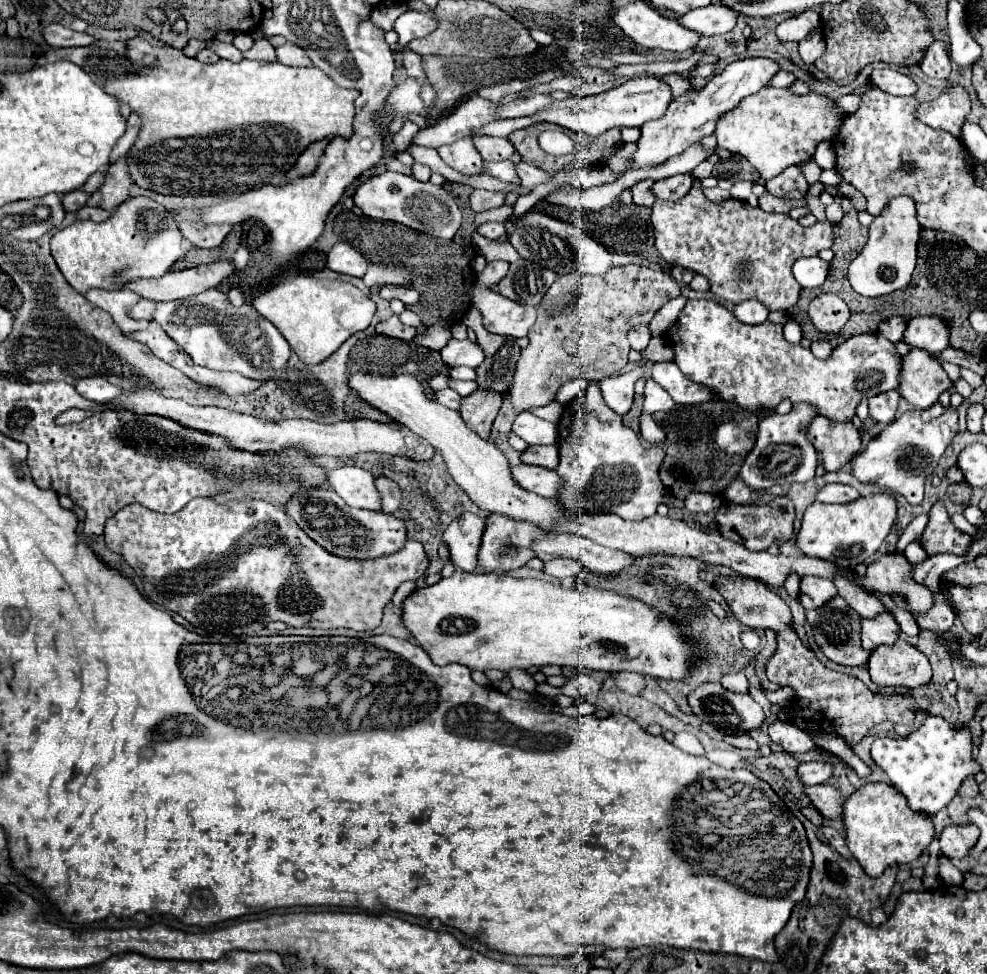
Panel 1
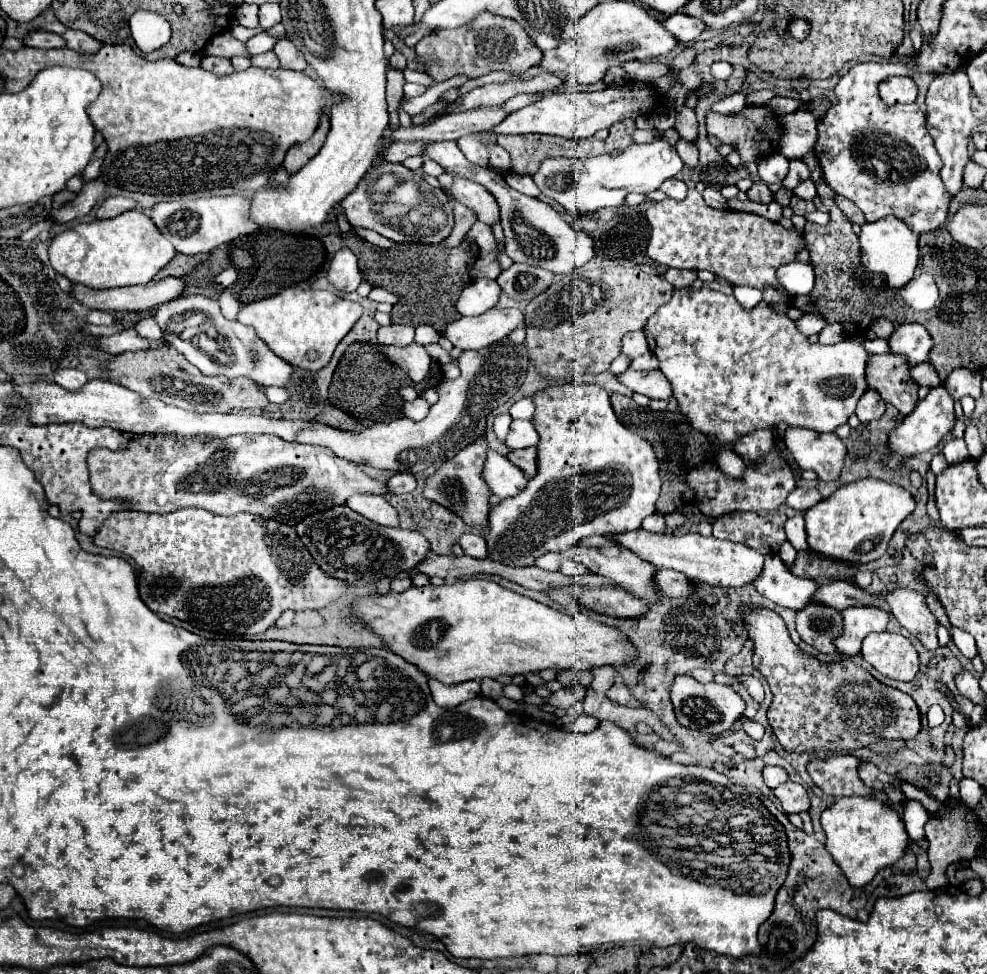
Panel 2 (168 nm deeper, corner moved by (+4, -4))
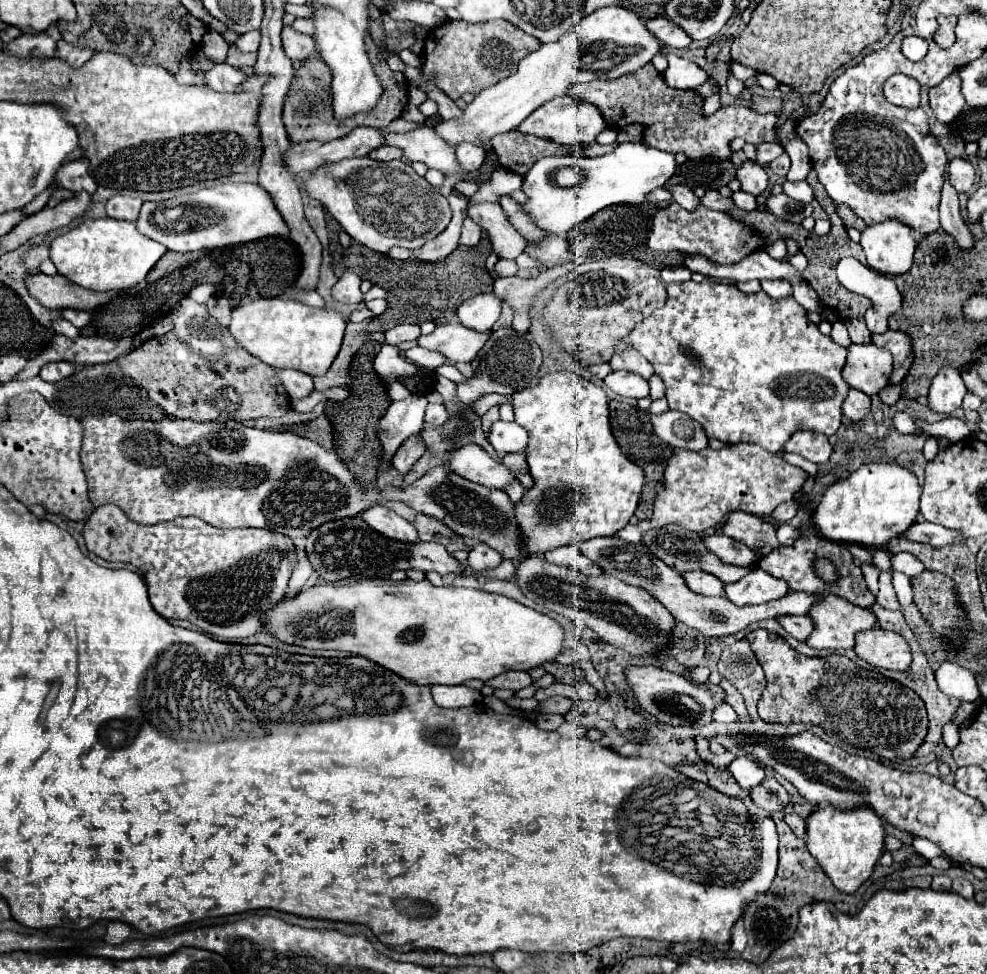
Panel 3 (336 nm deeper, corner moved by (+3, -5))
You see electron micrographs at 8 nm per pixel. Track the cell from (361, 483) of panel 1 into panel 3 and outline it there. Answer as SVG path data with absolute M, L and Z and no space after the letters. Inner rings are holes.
M385 505L369 507L367 511L361 513L361 517L367 525L377 529L385 537L391 537L391 539L397 539L397 541L409 541L409 543L419 541L417 531L413 531L413 525L407 519L399 517L395 511L387 509Z

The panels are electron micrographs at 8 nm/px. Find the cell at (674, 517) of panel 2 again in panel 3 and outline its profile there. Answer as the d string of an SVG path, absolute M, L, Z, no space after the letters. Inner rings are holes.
M741 443L741 445L727 445L725 449L713 451L713 449L703 449L703 451L687 451L687 449L677 449L677 453L671 457L665 469L665 489L657 495L655 499L655 509L653 509L653 519L651 521L639 521L639 535L643 535L649 529L661 529L665 525L679 525L687 531L693 533L703 533L709 527L717 527L727 513L733 511L745 511L753 513L759 517L767 517L773 513L773 509L779 503L785 503L793 499L793 495L801 489L805 483L807 473L791 463L787 463L781 455L773 455L765 451L759 445L753 443Z

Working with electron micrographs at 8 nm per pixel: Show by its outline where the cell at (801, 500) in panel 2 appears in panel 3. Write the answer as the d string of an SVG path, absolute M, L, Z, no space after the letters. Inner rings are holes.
M791 499L791 501L787 501L787 503L781 503L775 511L773 511L773 519L775 521L779 521L779 523L783 523L783 521L791 521L795 515L797 515L797 511L799 511L799 503L795 501L795 499Z

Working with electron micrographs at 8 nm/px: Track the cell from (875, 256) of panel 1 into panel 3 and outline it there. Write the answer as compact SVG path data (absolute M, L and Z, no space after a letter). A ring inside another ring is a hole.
M885 221L861 233L867 265L883 275L903 275L913 265L917 241L901 221Z

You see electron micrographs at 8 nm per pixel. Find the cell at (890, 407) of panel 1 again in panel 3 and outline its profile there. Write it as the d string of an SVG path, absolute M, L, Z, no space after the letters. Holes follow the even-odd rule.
M851 389L845 399L845 405L843 405L843 415L849 417L851 421L859 423L869 411L871 411L871 397L857 389Z

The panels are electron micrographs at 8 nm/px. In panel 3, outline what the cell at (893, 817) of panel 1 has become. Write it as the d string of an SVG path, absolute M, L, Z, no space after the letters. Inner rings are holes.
M819 805L807 819L807 849L819 861L839 891L855 893L867 881L885 853L885 827L879 815L869 805L855 805L851 809L835 809Z

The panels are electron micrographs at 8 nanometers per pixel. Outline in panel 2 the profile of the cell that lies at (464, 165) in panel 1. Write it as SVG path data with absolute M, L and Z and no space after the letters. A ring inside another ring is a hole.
M454 176L454 184L450 188L450 194L460 200L464 206L472 208L474 216L488 224L488 226L494 226L496 222L500 222L500 210L498 210L498 204L494 200L494 196L480 184L476 182L470 182L466 178L460 178L460 176Z

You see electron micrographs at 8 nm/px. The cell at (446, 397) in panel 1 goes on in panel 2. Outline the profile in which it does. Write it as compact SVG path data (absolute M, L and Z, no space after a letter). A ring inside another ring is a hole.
M418 396L418 398L412 400L412 402L404 402L404 404L402 404L402 414L404 414L406 418L414 420L414 422L420 422L422 418L426 418L428 410L430 410L430 404L428 404L422 396Z

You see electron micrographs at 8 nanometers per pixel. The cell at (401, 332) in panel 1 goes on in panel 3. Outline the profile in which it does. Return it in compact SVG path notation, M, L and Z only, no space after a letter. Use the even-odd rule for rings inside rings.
M397 325L389 331L385 331L385 341L389 345L399 345L399 343L405 343L405 341L413 341L421 335L419 331L419 325Z

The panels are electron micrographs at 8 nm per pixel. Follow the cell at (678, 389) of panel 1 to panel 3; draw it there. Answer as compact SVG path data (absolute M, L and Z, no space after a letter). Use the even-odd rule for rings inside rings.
M613 371L603 381L611 391L615 391L623 397L631 397L631 399L649 397L649 383L643 377L639 377L637 373Z

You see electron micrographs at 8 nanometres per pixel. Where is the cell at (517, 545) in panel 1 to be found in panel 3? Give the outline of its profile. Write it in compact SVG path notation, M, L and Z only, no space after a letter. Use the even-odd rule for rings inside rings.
M571 371L549 373L539 381L537 387L523 389L513 395L513 411L515 421L529 431L525 455L535 481L535 485L525 491L523 499L515 503L515 519L521 531L523 555L541 557L547 551L563 545L577 545L593 537L617 535L639 507L645 471L619 449L611 433L609 399L603 387Z

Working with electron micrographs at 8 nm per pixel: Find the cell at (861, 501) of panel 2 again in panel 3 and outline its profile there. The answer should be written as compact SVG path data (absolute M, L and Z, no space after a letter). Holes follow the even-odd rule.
M869 463L845 479L835 481L813 511L817 533L835 543L855 543L869 551L885 547L911 527L919 513L921 487L913 471L895 463Z

